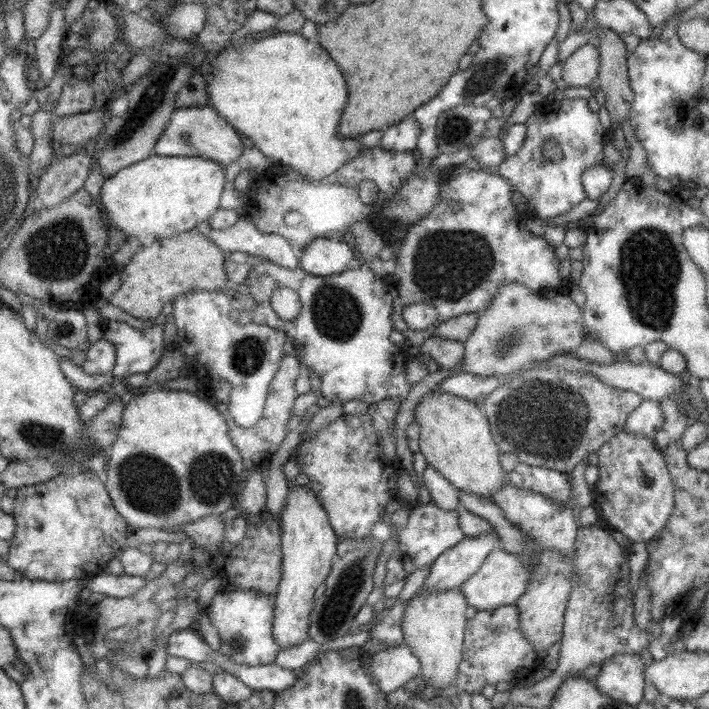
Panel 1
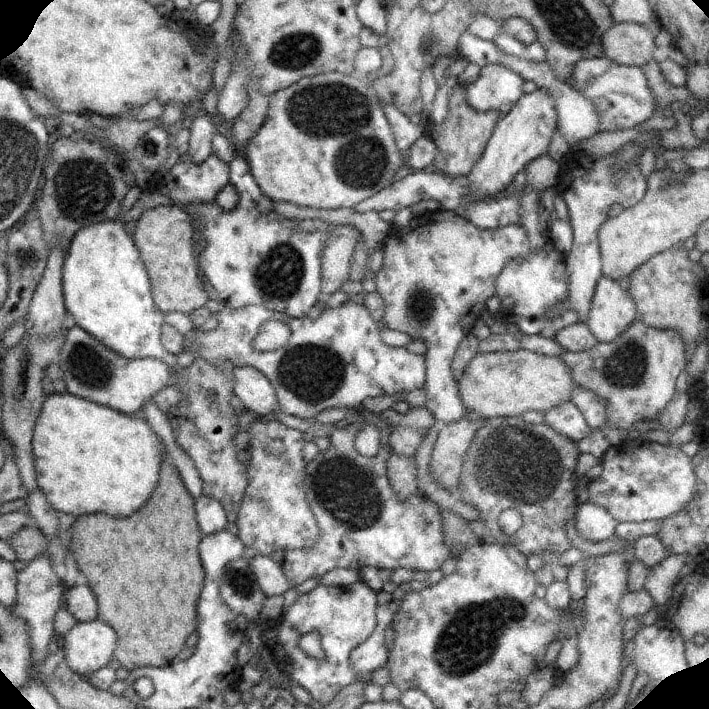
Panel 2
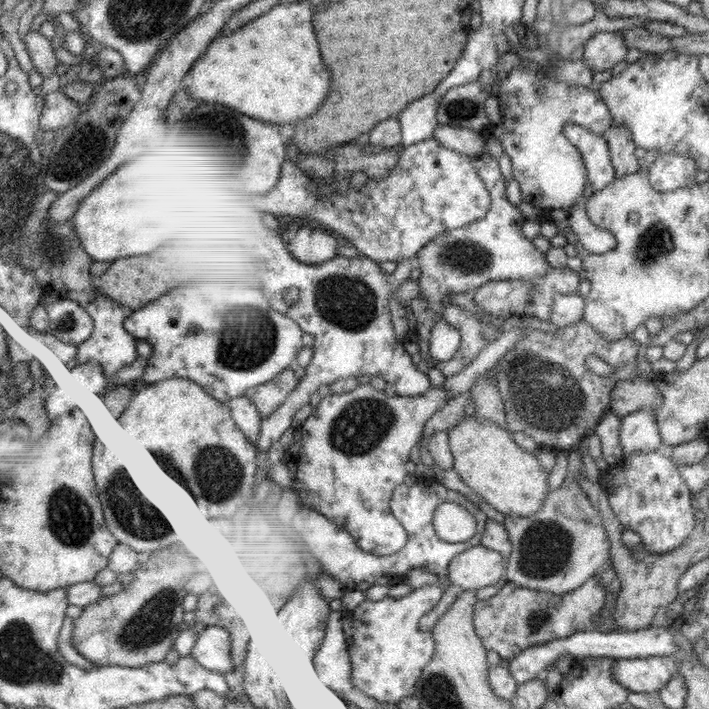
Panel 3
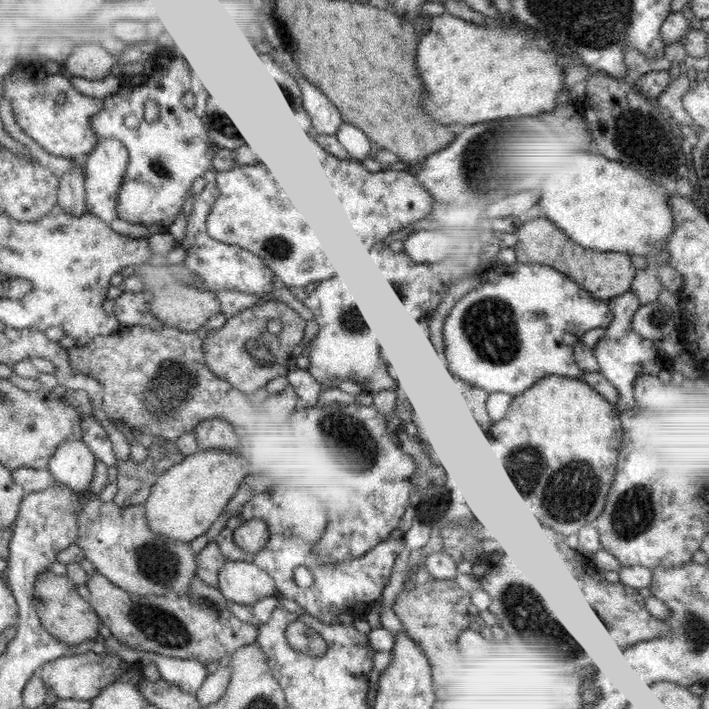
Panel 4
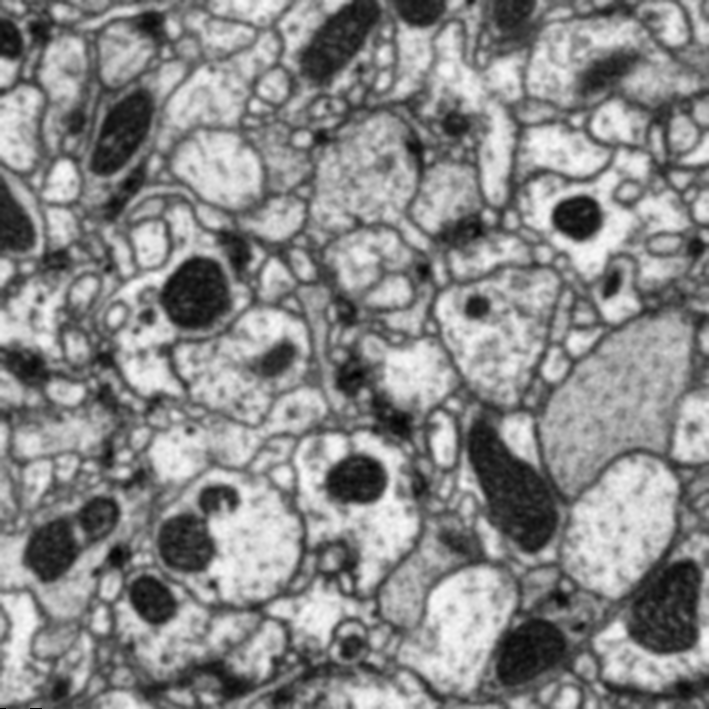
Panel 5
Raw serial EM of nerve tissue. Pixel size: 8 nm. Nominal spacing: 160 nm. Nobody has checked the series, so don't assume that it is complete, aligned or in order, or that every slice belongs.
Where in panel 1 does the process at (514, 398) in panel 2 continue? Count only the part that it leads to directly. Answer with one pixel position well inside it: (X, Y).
(455, 436)

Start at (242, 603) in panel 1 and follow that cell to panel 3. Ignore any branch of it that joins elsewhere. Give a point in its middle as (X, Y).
(213, 650)

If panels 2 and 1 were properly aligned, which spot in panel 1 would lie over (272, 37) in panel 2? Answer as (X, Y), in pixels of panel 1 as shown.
(56, 493)

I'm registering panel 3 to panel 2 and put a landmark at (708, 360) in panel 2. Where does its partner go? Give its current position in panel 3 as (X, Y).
(586, 620)

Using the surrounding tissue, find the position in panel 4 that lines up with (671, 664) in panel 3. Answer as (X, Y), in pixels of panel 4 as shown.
(33, 670)

